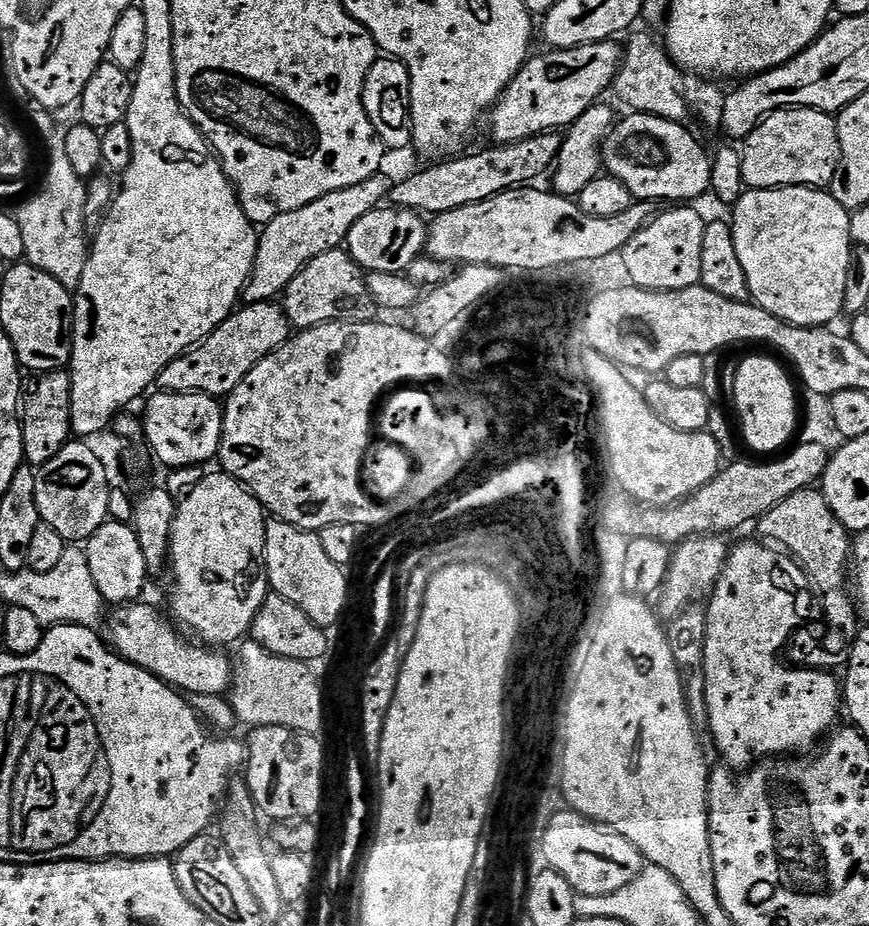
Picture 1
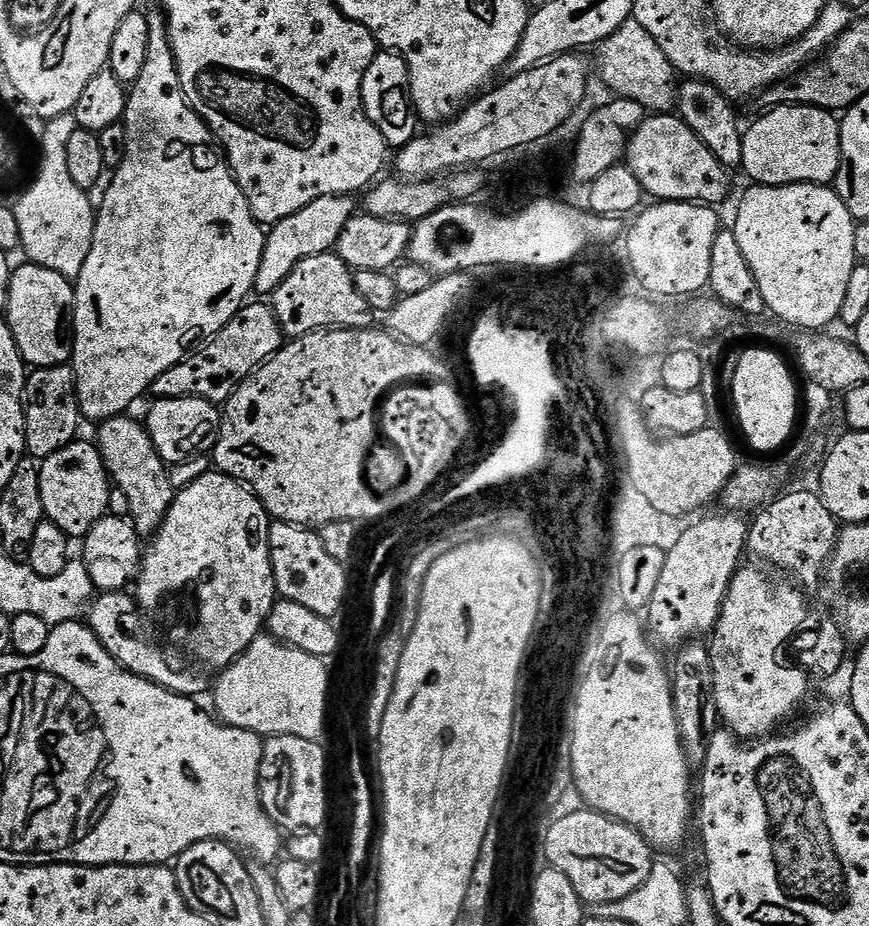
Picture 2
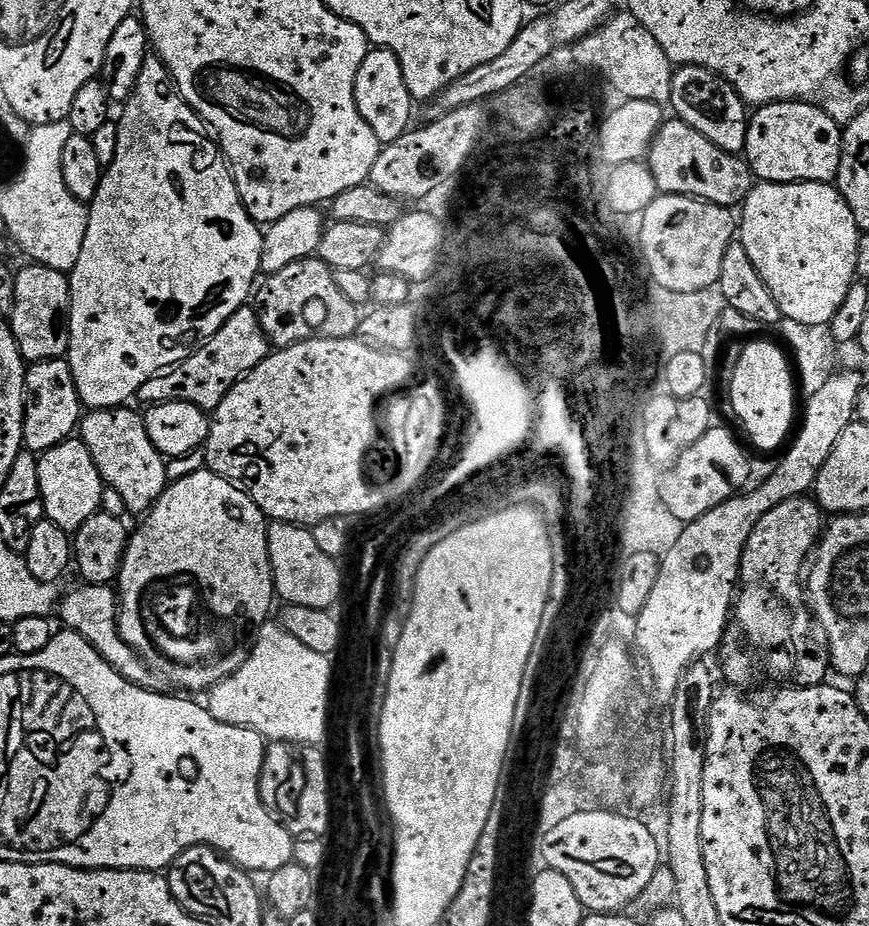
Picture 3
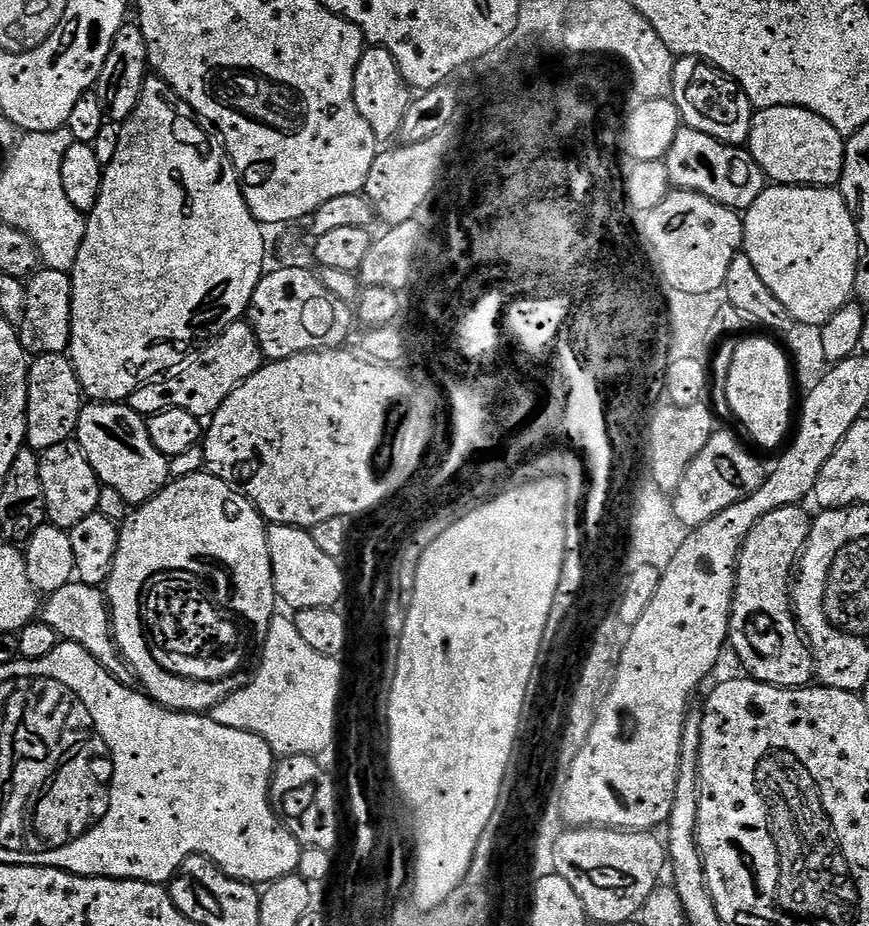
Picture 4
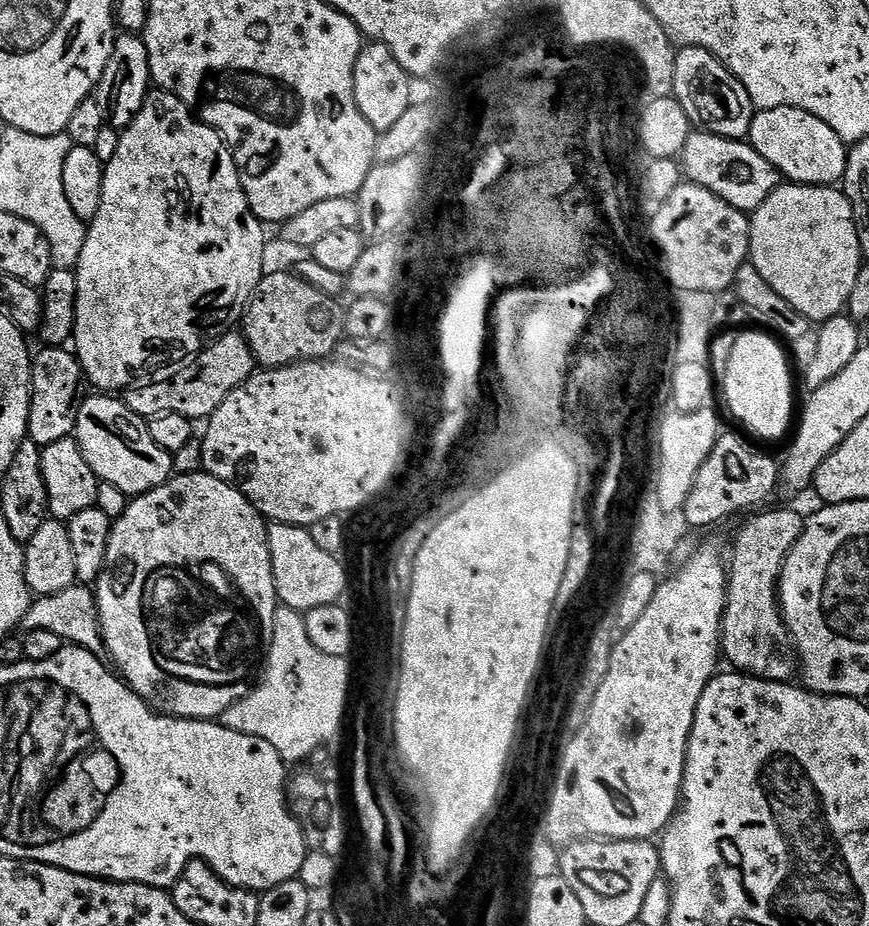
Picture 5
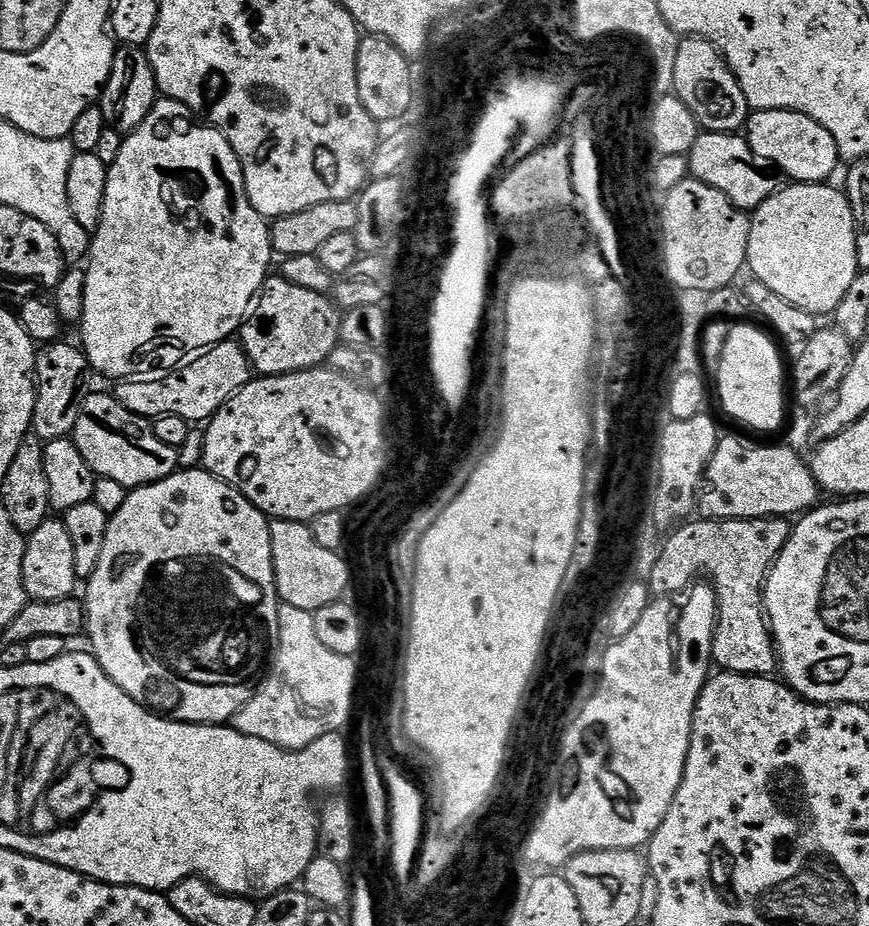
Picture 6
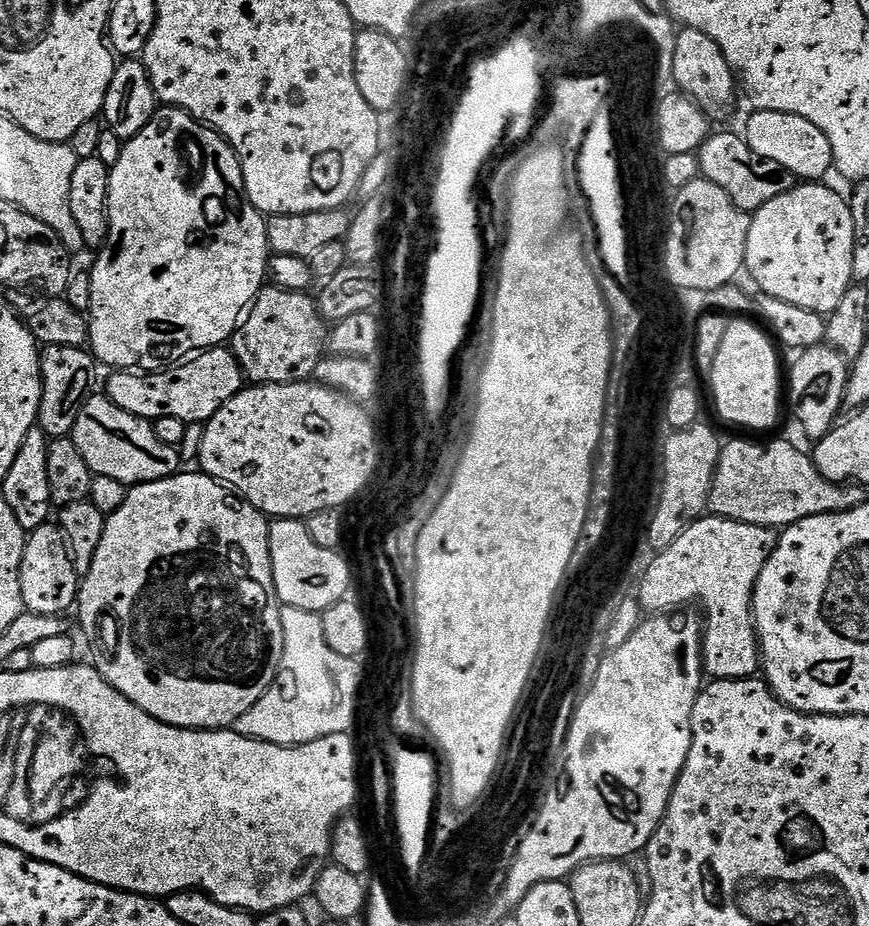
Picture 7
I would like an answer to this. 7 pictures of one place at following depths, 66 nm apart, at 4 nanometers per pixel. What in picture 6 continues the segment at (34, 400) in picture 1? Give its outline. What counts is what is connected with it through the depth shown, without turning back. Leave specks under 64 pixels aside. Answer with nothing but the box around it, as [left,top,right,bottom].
[31,343,90,442]

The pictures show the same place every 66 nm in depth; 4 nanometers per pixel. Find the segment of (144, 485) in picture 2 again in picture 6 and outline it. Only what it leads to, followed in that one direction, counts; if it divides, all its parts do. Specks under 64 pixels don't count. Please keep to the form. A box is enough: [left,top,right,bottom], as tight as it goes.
[70,392,178,490]

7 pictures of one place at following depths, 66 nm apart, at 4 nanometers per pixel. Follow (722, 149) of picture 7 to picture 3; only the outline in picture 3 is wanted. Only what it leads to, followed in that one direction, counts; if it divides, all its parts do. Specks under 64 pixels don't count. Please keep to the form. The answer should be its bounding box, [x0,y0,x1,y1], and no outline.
[646,118,754,210]

